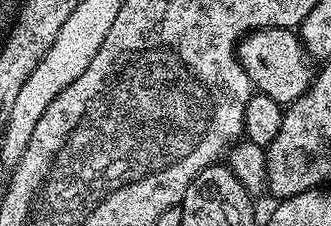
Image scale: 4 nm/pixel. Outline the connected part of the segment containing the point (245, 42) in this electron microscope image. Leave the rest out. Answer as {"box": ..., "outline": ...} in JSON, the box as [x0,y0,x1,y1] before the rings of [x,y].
{"box":[237,27,315,105],"outline":[[[259,27],[250,31],[237,44],[237,60],[243,65],[254,88],[280,105],[294,103],[315,78],[314,68],[309,68],[311,60],[305,53],[300,34],[288,27]]]}

